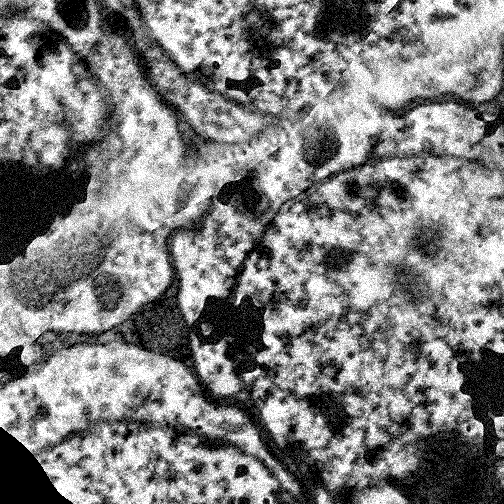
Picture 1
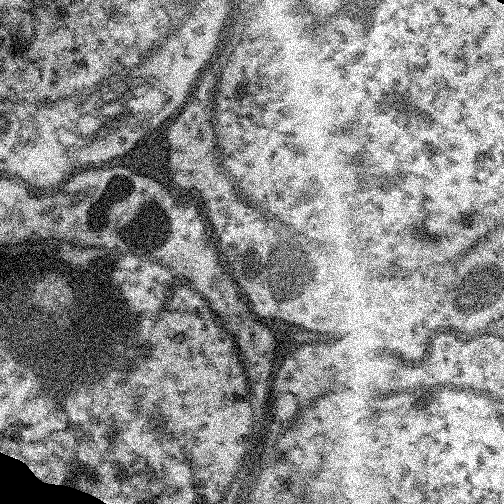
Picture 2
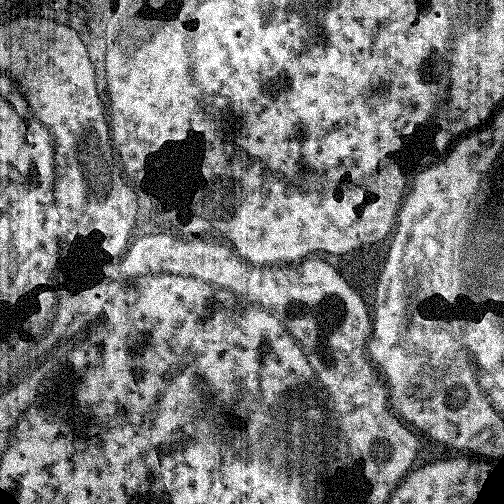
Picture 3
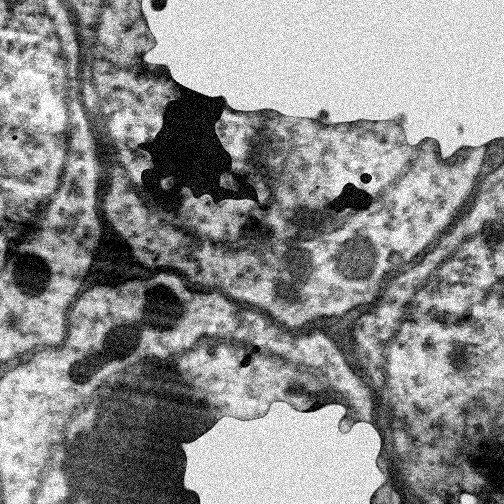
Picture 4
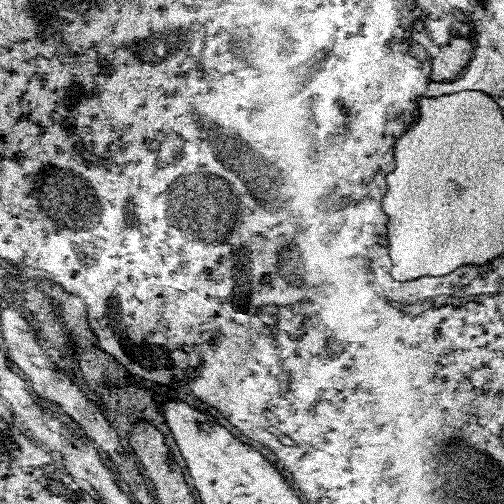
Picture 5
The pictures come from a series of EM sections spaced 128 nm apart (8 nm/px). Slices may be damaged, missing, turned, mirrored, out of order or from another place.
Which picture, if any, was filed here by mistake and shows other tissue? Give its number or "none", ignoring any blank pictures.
5

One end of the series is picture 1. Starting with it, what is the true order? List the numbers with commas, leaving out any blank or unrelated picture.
1, 4, 2, 3

